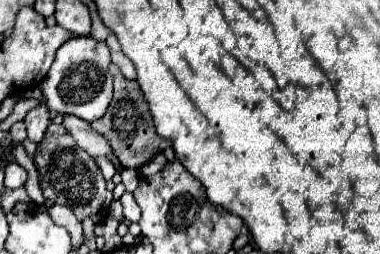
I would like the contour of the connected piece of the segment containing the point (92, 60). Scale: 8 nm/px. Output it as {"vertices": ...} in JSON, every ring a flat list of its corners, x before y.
{"vertices":[[91,36,69,38,57,50,51,72,39,84,49,110,55,110,57,114,73,114,87,122,101,118,113,96,113,76,109,74,109,64,111,54,105,42,97,42]]}

